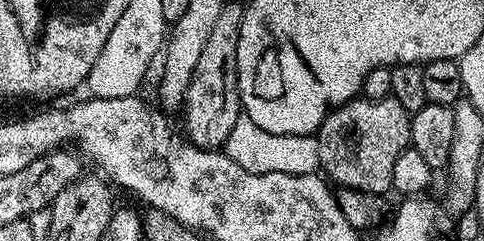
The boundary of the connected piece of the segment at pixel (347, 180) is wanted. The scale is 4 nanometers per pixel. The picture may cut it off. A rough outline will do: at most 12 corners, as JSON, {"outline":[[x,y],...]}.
{"outline":[[354,98],[315,133],[334,185],[388,193],[410,112]]}

